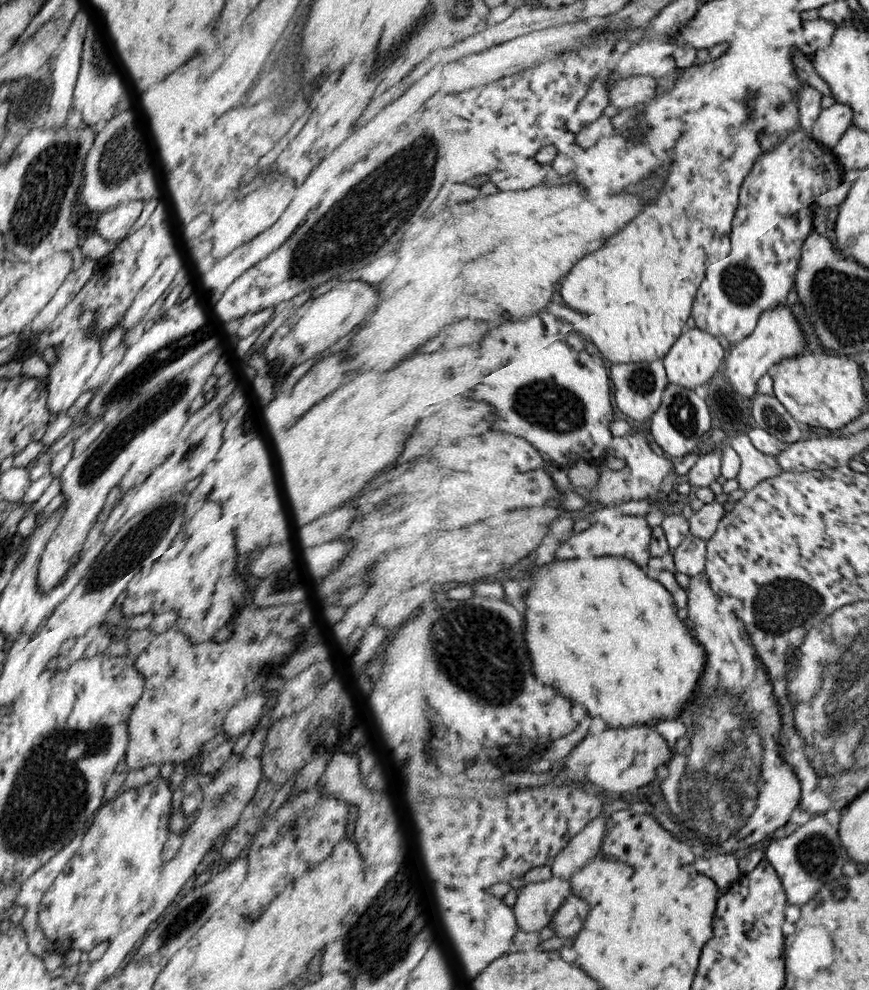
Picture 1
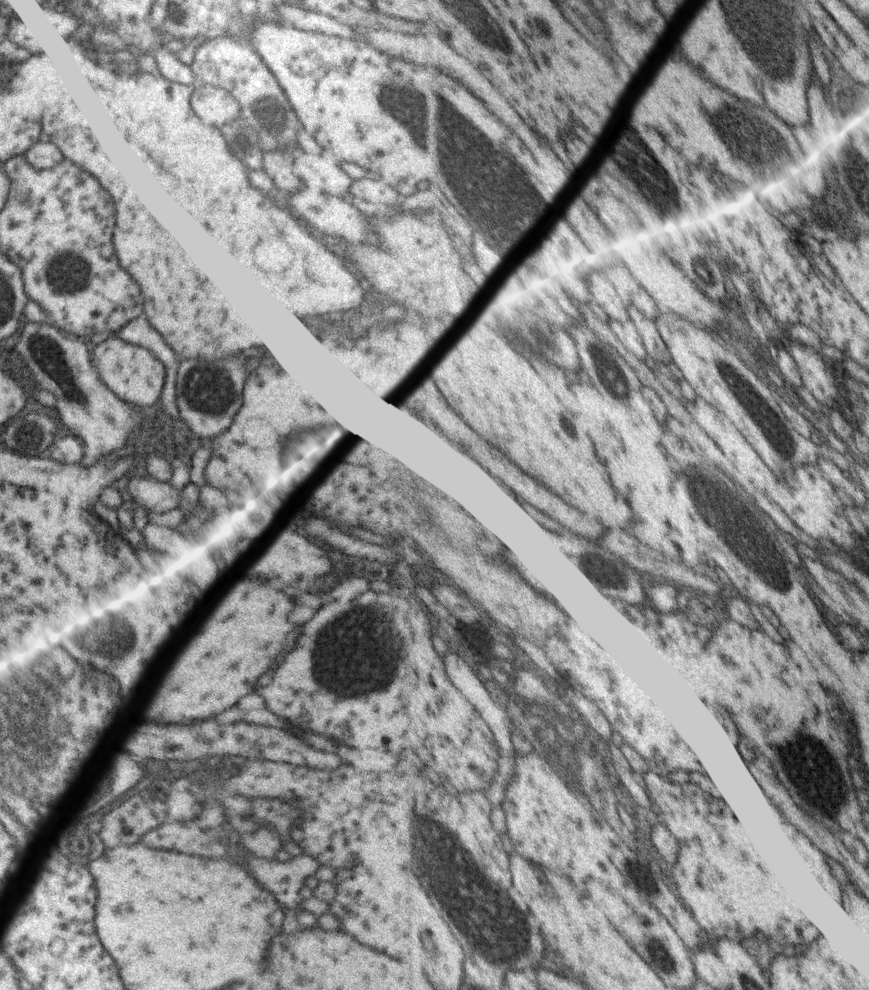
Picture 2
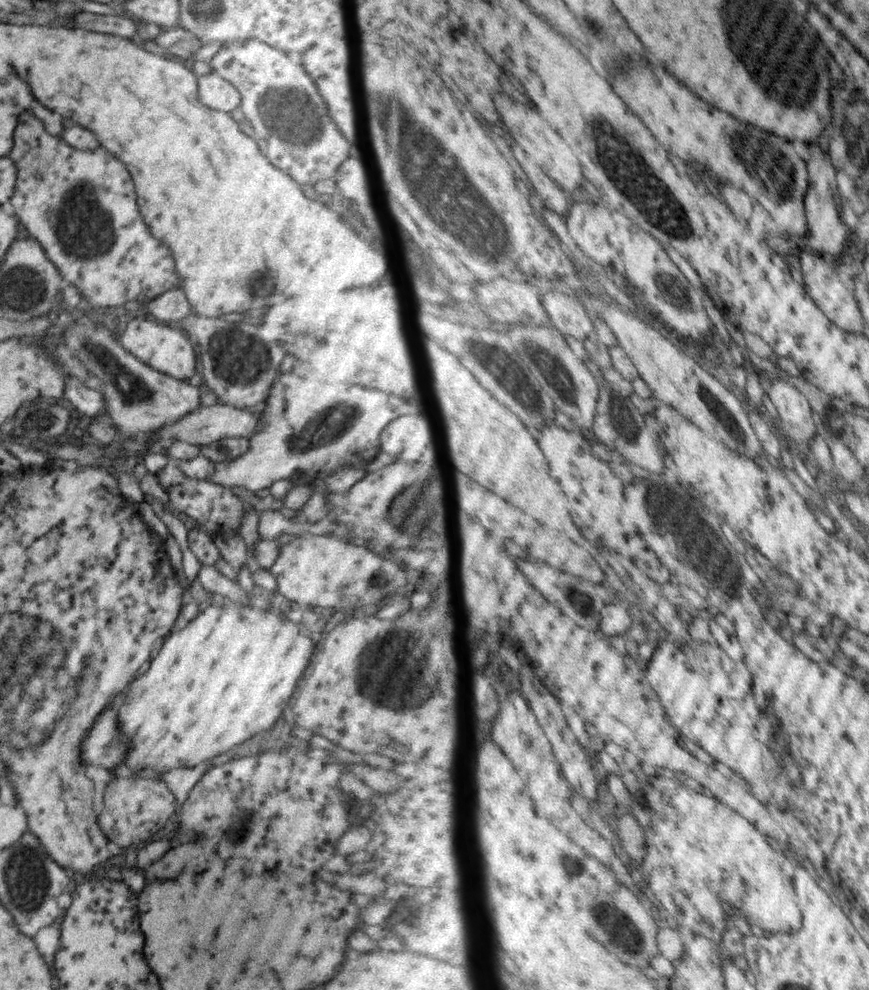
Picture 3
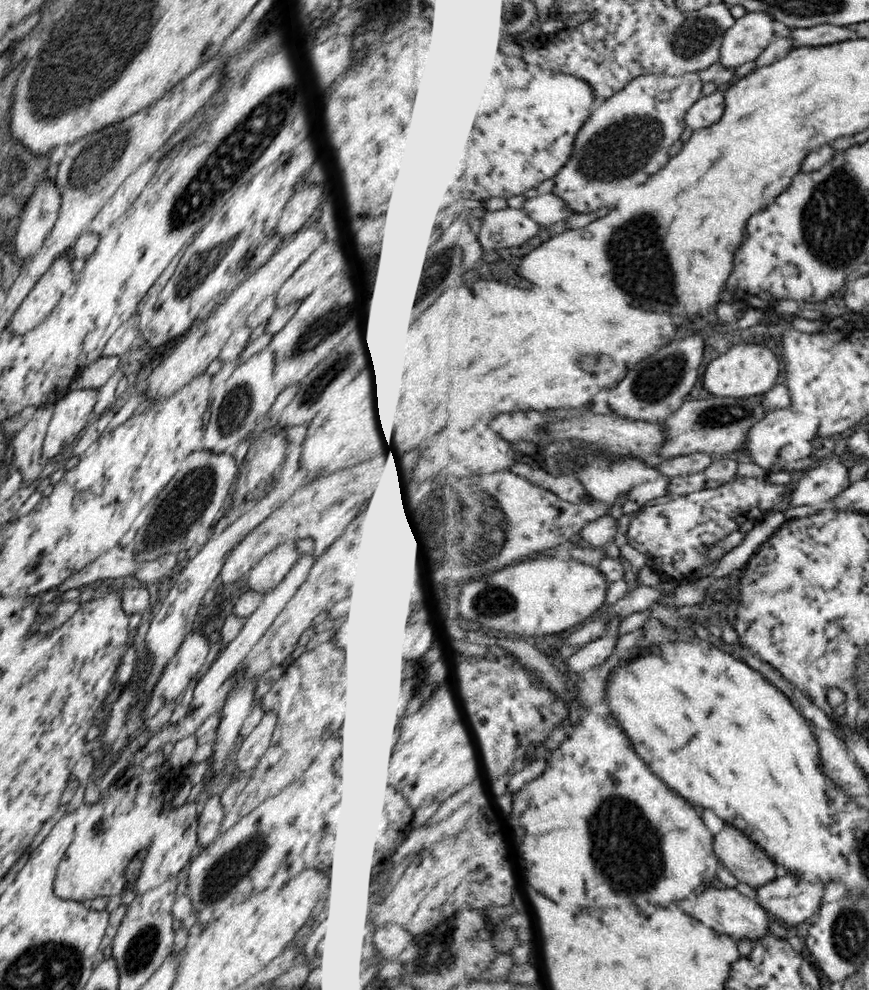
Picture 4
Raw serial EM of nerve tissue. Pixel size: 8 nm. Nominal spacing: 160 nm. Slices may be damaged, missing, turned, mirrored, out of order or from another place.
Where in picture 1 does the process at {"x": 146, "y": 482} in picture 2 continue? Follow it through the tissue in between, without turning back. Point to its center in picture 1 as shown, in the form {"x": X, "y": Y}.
{"x": 709, "y": 468}

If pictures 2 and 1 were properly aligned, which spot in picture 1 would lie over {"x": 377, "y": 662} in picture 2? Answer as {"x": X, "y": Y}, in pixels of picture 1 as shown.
{"x": 459, "y": 679}

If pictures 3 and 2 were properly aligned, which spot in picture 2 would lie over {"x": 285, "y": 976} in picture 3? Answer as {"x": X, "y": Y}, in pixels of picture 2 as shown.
{"x": 257, "y": 967}

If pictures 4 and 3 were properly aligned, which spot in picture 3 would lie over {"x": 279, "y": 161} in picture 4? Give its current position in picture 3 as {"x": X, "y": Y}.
{"x": 593, "y": 195}

